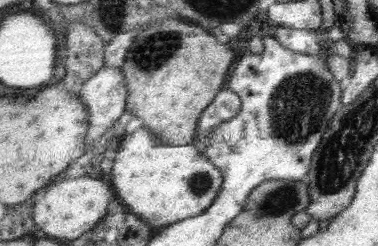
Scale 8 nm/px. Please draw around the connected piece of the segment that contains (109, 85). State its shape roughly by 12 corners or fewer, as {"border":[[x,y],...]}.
{"border":[[105,66],[82,85],[92,126],[127,111],[122,69]]}

